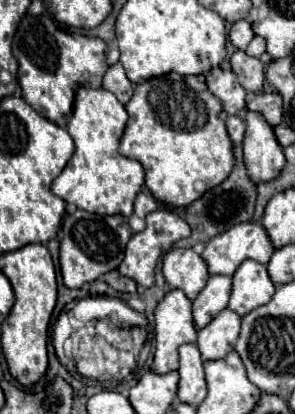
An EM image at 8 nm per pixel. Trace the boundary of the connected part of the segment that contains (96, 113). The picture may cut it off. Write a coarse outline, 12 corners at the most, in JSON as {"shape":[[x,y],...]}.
{"shape":[[80,87],[76,151],[54,179],[66,203],[132,215],[144,167],[118,153],[126,107]]}

